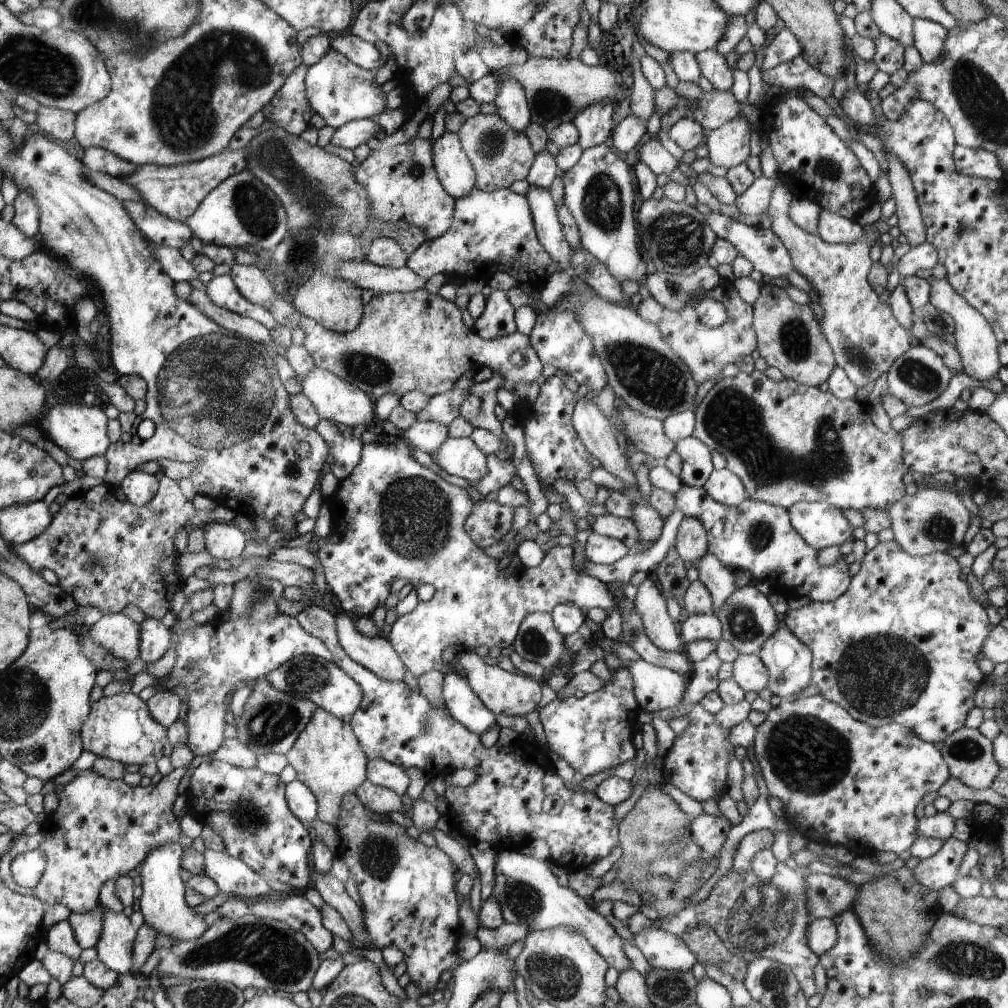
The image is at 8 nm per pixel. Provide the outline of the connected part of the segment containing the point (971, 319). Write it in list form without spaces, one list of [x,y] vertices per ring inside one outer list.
[[[947,279],[928,281],[930,284],[930,303],[941,312],[947,313],[955,325],[954,338],[956,338],[956,351],[962,360],[963,372],[978,381],[998,378],[1000,360],[998,353],[998,340],[991,325],[986,318],[977,312],[950,284]]]

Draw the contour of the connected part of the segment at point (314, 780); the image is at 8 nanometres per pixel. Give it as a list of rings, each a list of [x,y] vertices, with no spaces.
[[[318,707],[285,756],[288,765],[297,772],[297,780],[306,784],[316,796],[318,820],[335,827],[340,820],[344,797],[367,780],[367,765],[370,763],[350,724],[344,724],[340,718]]]

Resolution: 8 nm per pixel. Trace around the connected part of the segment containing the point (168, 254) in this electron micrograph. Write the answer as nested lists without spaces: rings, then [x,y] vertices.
[[[147,239],[146,242],[148,242],[148,248],[154,250],[156,260],[160,262],[163,272],[170,276],[174,282],[190,283],[192,280],[198,279],[200,274],[194,270],[191,262],[185,260],[176,248],[160,246],[160,244],[154,244],[154,242]]]

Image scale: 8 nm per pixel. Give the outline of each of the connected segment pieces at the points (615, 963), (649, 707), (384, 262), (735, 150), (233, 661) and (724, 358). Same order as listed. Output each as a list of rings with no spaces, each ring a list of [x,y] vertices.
[[[502,850],[496,856],[494,874],[496,875],[494,890],[491,897],[500,906],[505,922],[526,924],[530,926],[528,933],[536,930],[548,930],[554,926],[568,926],[574,932],[584,934],[584,938],[594,946],[618,973],[630,968],[630,960],[624,954],[624,942],[614,932],[604,916],[600,916],[594,908],[586,904],[585,898],[580,898],[574,890],[564,888],[556,882],[548,862],[532,860],[518,850]]]
[[[643,659],[630,662],[626,670],[635,680],[635,696],[646,713],[682,708],[682,696],[688,682],[682,674]]]
[[[379,237],[370,242],[368,252],[366,252],[366,261],[374,265],[398,269],[406,267],[407,256],[398,242]]]
[[[736,116],[721,128],[707,134],[708,159],[714,166],[727,169],[739,166],[750,157],[751,124]]]
[[[230,612],[228,620],[215,618],[206,624],[190,627],[184,620],[177,619],[172,626],[172,636],[176,636],[176,663],[166,680],[159,680],[154,687],[155,692],[174,694],[176,688],[186,690],[186,740],[196,757],[216,752],[226,739],[224,732],[228,723],[224,716],[229,709],[228,696],[236,685],[250,679],[262,679],[268,672],[275,671],[299,655],[311,655],[334,662],[334,654],[322,640],[311,636],[296,618],[282,613],[262,622],[250,622],[248,618]]]
[[[723,279],[721,284],[708,294],[714,300],[722,302],[728,310],[728,320],[718,328],[710,328],[702,324],[700,318],[691,312],[689,306],[684,307],[684,310],[668,310],[659,301],[654,300],[652,296],[641,300],[637,303],[638,308],[636,308],[636,312],[643,320],[658,326],[664,340],[668,342],[668,346],[686,364],[694,376],[696,384],[702,384],[708,380],[718,382],[723,377],[723,368],[727,364],[736,363],[736,360],[742,356],[751,356],[757,348],[752,306],[740,298],[732,282]]]

